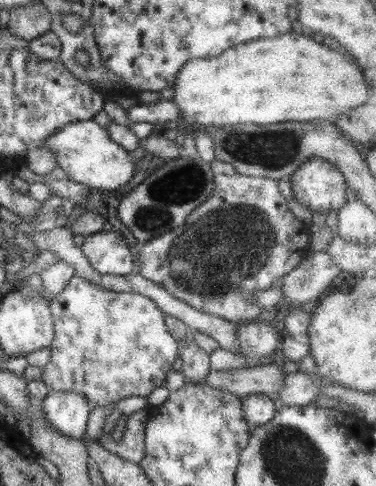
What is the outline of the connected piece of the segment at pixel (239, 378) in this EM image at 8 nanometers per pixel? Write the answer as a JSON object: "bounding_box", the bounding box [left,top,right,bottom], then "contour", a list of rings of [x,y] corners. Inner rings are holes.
{"bounding_box":[204,364,284,407],"contour":[[[263,364],[263,365],[255,365],[253,367],[244,367],[239,369],[229,369],[229,370],[215,370],[208,369],[207,373],[204,377],[204,382],[215,389],[224,389],[233,395],[236,395],[239,398],[245,397],[249,394],[263,394],[269,396],[273,401],[277,401],[277,407],[281,407],[280,403],[278,403],[278,399],[276,399],[279,389],[283,387],[284,382],[284,370],[282,368],[278,369],[276,364]]]}

